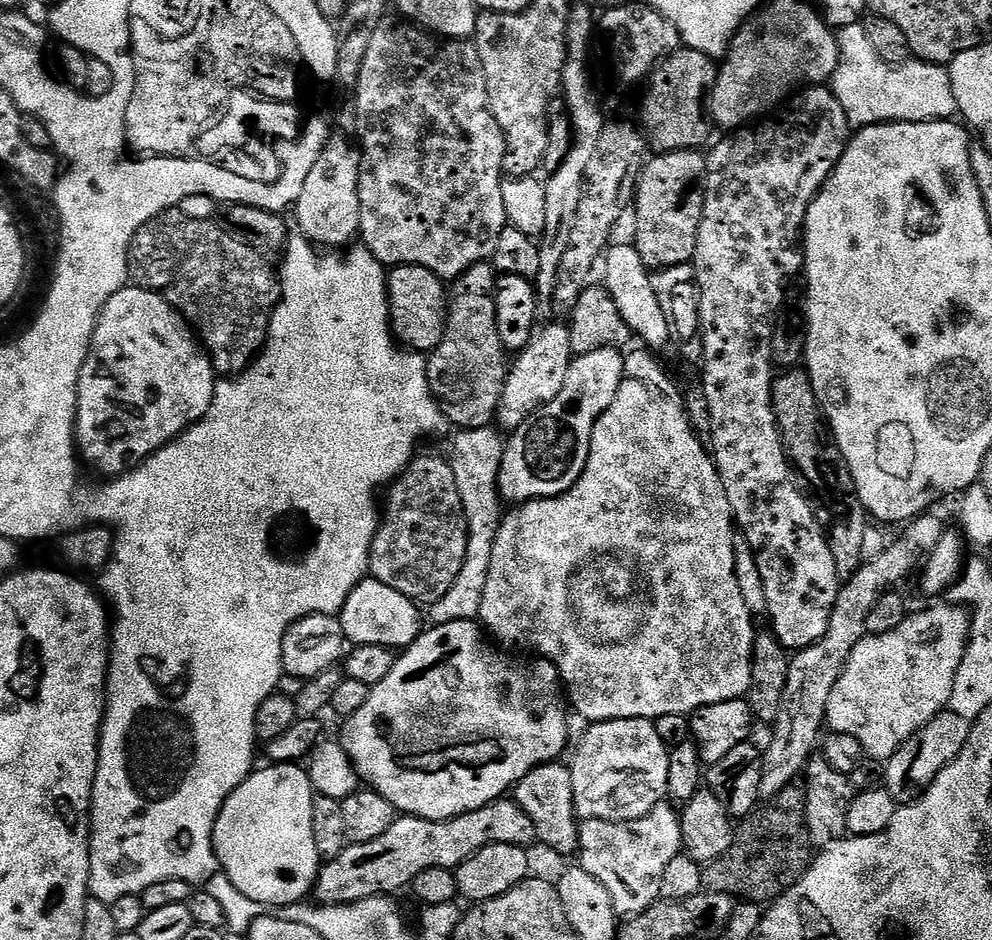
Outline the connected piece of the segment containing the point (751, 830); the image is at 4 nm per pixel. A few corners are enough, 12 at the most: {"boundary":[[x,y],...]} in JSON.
{"boundary":[[781,787],[704,868],[704,888],[767,906],[814,859],[803,787]]}

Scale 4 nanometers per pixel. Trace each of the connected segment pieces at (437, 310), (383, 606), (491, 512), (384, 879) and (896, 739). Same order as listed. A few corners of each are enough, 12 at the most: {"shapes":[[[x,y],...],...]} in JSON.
{"shapes":[[[422,266],[387,273],[388,319],[430,354],[448,327],[445,281]],[[371,578],[338,619],[353,645],[403,650],[420,637],[415,600]],[[455,433],[450,463],[468,523],[433,625],[476,620],[500,529],[505,437]],[[501,798],[452,820],[401,815],[321,867],[314,900],[396,894],[491,844],[537,843]],[[943,602],[865,634],[827,727],[886,762],[949,707],[972,632]]]}

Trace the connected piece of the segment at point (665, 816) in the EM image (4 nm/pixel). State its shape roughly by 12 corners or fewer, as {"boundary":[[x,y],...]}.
{"boundary":[[680,816],[580,824],[579,867],[621,917],[660,899]]}

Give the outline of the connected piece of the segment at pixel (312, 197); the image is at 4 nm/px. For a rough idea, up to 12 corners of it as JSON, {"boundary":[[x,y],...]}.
{"boundary":[[331,137],[294,205],[317,247],[359,235],[360,159]]}

